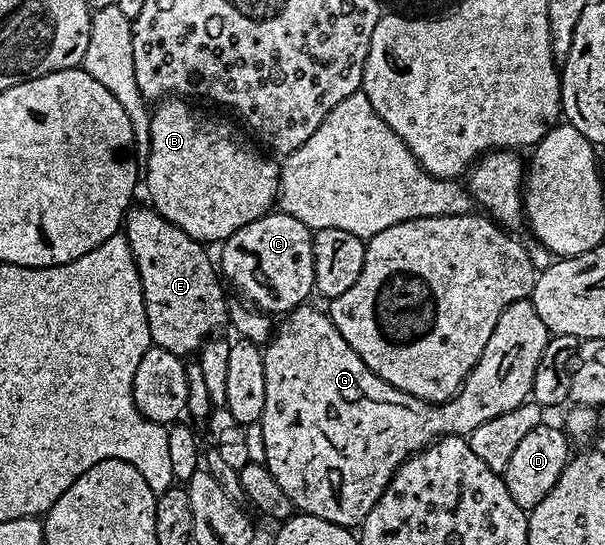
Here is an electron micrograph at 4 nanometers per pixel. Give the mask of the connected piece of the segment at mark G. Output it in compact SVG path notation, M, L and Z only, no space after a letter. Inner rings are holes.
M523 298L510 304L502 312L478 364L468 373L458 393L449 402L435 403L410 396L378 377L358 356L358 352L342 340L331 317L325 311L323 314L315 310L312 304L289 310L281 322L284 323L275 327L262 350L266 404L259 424L265 441L264 465L299 513L318 516L349 528L363 523L370 508L374 508L382 492L386 492L399 467L412 455L437 439L470 435L478 424L486 424L496 416L514 412L514 408L529 401L534 372L550 337L532 301Z

